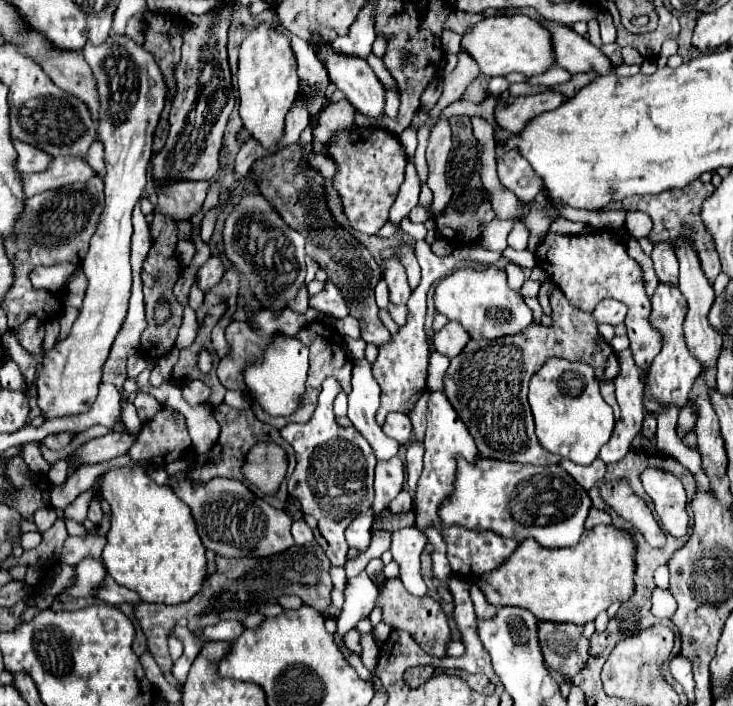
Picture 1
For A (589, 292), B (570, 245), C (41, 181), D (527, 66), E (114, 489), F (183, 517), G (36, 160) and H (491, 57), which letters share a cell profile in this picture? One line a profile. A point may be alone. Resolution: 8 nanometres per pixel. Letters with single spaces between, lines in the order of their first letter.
A B
C
D H
E F
G

